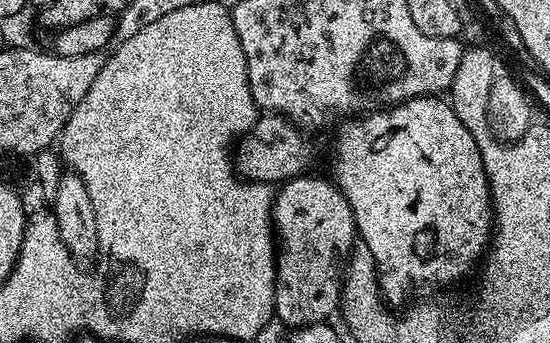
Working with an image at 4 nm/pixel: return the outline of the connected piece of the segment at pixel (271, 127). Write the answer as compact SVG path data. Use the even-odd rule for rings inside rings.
M265 112L253 123L253 129L243 135L235 146L235 170L240 177L254 182L280 184L291 178L300 178L310 169L309 157L313 150L305 138L288 118L272 112Z

